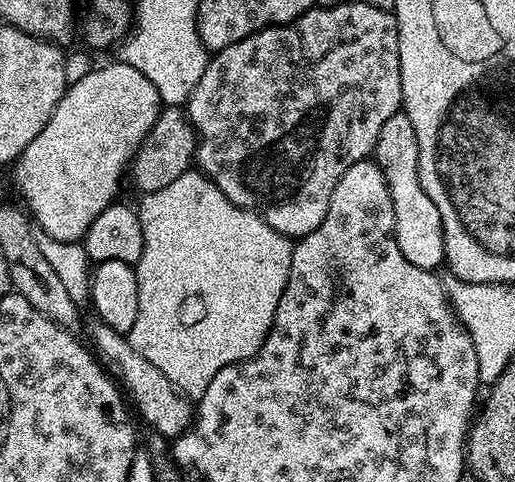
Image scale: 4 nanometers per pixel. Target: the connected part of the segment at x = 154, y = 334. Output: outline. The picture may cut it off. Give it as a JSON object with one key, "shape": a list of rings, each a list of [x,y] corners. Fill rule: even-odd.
{"shape":[[[199,170],[182,173],[166,189],[149,191],[138,203],[144,252],[135,264],[138,321],[127,333],[131,345],[150,365],[158,365],[181,395],[199,401],[218,369],[254,357],[272,328],[274,313],[290,277],[293,240],[278,233],[262,216],[234,205],[213,179]]]}

